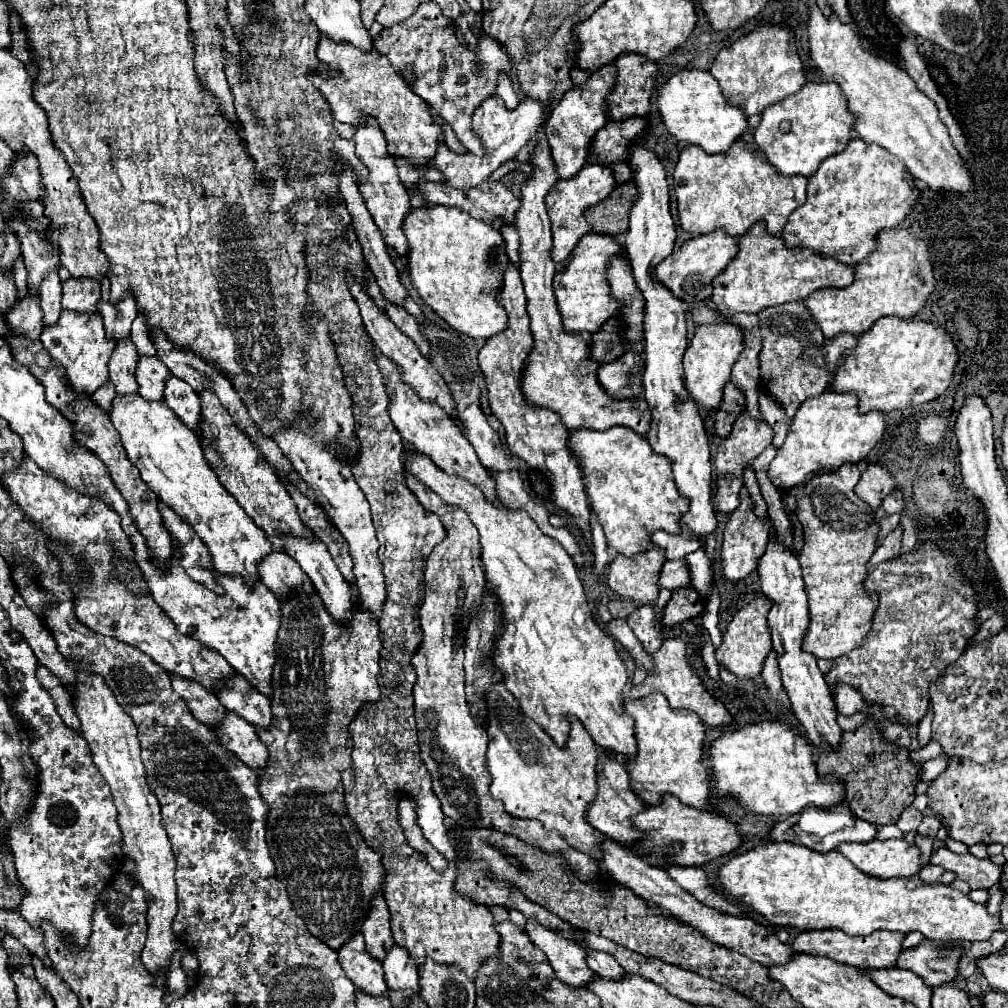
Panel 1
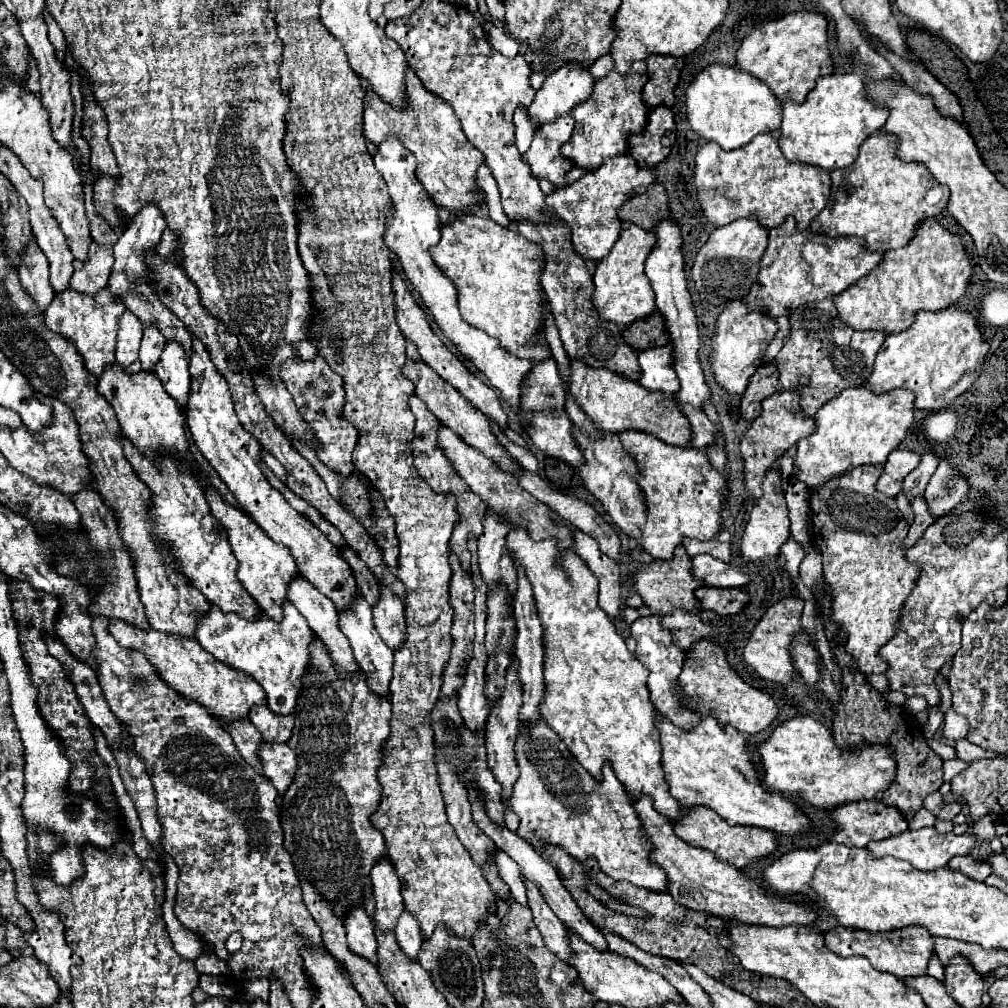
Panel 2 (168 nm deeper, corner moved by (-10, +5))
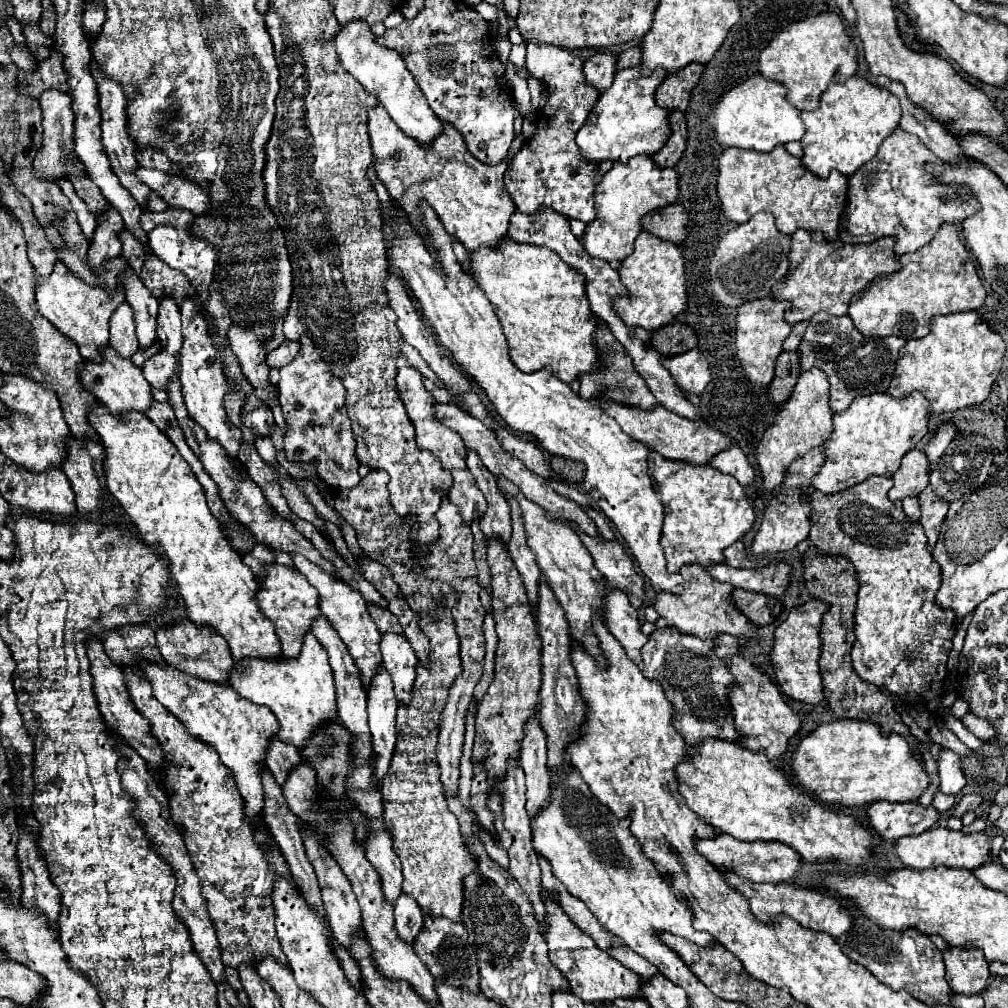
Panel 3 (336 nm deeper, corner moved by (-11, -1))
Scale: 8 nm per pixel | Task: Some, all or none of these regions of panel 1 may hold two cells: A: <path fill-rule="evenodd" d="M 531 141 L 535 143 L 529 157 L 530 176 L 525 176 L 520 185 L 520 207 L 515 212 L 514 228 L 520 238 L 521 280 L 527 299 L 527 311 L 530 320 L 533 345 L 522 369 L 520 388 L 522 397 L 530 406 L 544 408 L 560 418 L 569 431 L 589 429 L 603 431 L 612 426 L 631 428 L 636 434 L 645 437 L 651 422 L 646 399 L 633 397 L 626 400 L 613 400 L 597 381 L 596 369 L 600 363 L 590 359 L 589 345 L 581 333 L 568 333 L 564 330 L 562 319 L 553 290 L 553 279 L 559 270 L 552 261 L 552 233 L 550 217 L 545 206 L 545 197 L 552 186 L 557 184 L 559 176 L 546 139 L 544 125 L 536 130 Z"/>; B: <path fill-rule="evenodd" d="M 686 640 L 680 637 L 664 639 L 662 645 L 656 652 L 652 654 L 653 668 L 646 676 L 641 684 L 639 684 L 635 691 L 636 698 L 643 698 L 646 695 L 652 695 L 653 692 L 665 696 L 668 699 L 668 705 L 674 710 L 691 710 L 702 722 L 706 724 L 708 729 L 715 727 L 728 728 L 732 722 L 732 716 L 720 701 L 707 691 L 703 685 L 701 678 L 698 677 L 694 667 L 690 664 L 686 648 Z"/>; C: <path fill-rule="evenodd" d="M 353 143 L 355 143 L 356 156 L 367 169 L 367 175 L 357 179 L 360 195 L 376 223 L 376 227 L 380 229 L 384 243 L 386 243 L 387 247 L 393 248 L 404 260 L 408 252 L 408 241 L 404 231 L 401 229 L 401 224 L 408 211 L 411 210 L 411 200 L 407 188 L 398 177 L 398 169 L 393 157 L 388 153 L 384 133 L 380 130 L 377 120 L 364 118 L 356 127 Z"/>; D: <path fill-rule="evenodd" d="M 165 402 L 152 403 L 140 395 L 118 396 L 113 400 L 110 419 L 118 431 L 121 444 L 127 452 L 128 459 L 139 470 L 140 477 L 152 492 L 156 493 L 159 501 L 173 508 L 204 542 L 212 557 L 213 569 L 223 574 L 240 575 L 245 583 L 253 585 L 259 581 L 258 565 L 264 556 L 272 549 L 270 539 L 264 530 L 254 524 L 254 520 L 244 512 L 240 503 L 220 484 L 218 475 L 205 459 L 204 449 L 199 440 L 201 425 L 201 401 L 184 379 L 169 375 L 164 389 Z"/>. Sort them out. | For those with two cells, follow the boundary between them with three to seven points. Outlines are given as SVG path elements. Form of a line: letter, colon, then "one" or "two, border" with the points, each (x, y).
A: one
B: one
C: one
D: two, border (165, 402), (181, 420), (198, 435)

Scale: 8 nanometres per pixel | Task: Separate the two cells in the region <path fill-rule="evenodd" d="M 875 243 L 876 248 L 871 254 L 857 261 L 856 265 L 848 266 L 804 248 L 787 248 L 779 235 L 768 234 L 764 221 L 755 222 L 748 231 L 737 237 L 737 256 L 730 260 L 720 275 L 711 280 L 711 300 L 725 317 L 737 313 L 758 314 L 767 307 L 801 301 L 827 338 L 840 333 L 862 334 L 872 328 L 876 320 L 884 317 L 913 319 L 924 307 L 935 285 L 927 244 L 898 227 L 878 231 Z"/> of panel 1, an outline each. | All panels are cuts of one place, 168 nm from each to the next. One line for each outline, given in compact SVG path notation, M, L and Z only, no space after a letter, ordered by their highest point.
M764 221L755 222L748 231L737 237L737 256L711 280L711 300L722 316L732 316L737 313L758 314L767 307L776 307L792 301L804 301L815 290L824 288L846 288L853 282L852 266L844 265L833 258L822 256L804 248L790 249L784 245L779 235L768 234Z
M895 227L877 232L875 237L876 248L863 260L857 261L853 269L853 282L846 288L824 288L815 290L801 301L812 319L814 319L824 336L831 338L840 333L859 335L875 325L876 320L884 317L898 317L900 319L913 319L920 312L934 290L935 279L931 257L927 244L921 239L916 239L907 230Z

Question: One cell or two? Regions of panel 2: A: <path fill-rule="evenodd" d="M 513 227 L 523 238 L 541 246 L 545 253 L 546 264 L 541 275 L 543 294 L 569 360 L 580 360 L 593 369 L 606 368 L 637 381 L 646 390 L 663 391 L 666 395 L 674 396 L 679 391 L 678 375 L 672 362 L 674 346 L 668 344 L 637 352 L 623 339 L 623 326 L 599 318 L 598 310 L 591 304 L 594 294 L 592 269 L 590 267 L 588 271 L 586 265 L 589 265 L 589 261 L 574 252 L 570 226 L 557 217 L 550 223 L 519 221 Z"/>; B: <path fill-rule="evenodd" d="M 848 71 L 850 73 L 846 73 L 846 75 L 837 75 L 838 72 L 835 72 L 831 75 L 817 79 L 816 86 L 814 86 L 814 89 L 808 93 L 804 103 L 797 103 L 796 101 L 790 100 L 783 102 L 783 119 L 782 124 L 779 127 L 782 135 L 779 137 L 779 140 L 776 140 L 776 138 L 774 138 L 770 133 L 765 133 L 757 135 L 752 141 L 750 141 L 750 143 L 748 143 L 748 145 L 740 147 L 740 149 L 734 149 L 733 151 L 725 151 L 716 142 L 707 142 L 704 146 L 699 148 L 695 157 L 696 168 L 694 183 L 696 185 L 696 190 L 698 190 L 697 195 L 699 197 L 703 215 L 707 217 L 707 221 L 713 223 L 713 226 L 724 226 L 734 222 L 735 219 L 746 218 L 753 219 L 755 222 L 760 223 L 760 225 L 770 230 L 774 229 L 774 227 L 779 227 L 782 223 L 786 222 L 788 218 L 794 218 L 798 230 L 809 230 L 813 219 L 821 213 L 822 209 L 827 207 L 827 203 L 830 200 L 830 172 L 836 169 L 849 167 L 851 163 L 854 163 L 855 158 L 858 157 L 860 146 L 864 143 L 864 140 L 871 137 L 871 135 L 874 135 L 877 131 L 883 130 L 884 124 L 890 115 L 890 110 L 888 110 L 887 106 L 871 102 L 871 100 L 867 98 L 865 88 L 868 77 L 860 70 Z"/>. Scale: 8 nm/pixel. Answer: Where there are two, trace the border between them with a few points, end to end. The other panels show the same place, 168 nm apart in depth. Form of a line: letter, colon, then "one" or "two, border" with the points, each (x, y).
A: two, border (638, 352), (638, 367), (638, 381)
B: two, border (778, 140), (777, 143), (781, 152), (790, 161), (821, 167), (829, 172)

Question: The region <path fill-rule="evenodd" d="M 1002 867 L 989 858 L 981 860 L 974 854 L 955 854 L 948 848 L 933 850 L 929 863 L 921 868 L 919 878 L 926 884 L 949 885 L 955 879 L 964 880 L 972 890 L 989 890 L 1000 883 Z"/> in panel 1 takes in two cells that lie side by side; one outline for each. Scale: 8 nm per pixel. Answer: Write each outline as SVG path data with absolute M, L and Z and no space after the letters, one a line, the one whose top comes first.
M945 847L933 850L929 863L953 872L956 879L968 882L972 890L989 890L1000 883L1002 874L1002 867L989 858L981 860L970 852L955 854Z
M928 863L927 866L921 868L919 878L923 879L926 884L940 883L949 885L950 882L953 882L956 879L956 876L949 870L944 870L944 868L940 868L940 866L934 866L933 864Z

